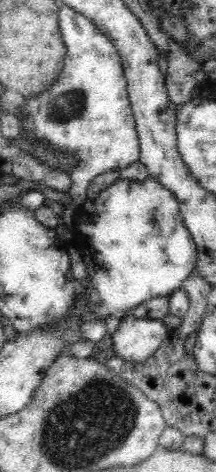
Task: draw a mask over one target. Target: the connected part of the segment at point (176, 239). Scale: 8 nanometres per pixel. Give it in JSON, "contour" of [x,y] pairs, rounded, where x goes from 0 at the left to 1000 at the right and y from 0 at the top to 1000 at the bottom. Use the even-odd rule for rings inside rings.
{"contour":[[[685,377],[657,386],[551,379],[481,400],[435,430],[412,430],[403,424],[370,436],[352,458],[361,477],[347,477],[347,483],[361,494],[343,496],[343,506],[361,523],[417,523],[370,528],[380,553],[417,585],[417,600],[398,602],[412,655],[458,672],[491,674],[505,663],[546,676],[574,674],[574,663],[648,646],[648,640],[782,627],[852,602],[889,574],[903,574],[917,525],[884,504],[884,494],[847,477],[806,413],[750,396],[722,379]]]}

